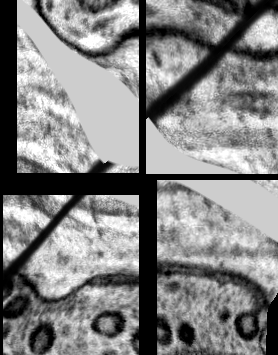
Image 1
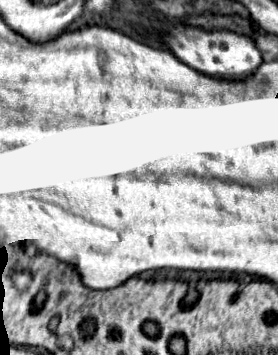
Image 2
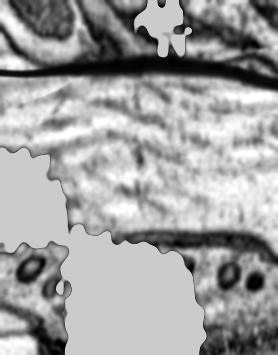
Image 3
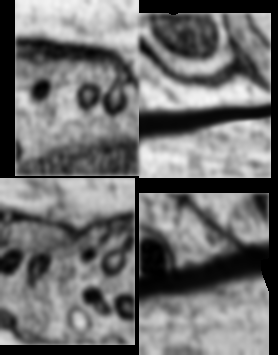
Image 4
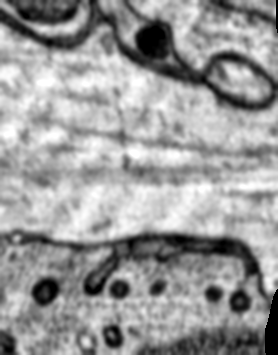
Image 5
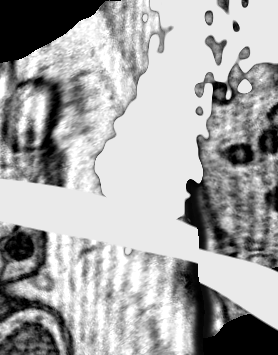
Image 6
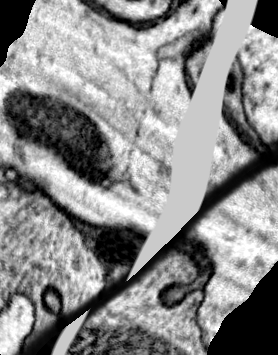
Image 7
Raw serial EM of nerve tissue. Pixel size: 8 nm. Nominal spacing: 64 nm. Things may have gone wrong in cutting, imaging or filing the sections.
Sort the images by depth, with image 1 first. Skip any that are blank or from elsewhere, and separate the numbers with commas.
1, 2, 3, 4, 5, 6, 7

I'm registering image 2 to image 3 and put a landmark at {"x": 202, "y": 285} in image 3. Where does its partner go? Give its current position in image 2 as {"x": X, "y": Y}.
{"x": 208, "y": 312}

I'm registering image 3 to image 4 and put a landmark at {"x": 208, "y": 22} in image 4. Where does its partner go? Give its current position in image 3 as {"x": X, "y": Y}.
{"x": 60, "y": 3}

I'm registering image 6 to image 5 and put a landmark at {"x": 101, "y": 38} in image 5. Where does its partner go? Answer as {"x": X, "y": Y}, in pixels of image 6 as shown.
{"x": 42, "y": 286}

